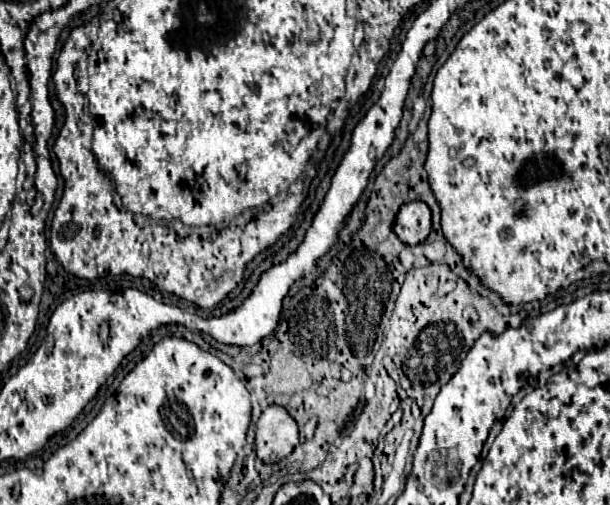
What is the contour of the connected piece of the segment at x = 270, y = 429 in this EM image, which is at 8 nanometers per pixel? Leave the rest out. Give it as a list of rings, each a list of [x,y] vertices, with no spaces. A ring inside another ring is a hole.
[[[279,405],[267,407],[261,419],[257,421],[257,435],[255,435],[257,457],[263,463],[277,463],[285,459],[295,449],[297,443],[299,443],[299,431],[291,415]]]

